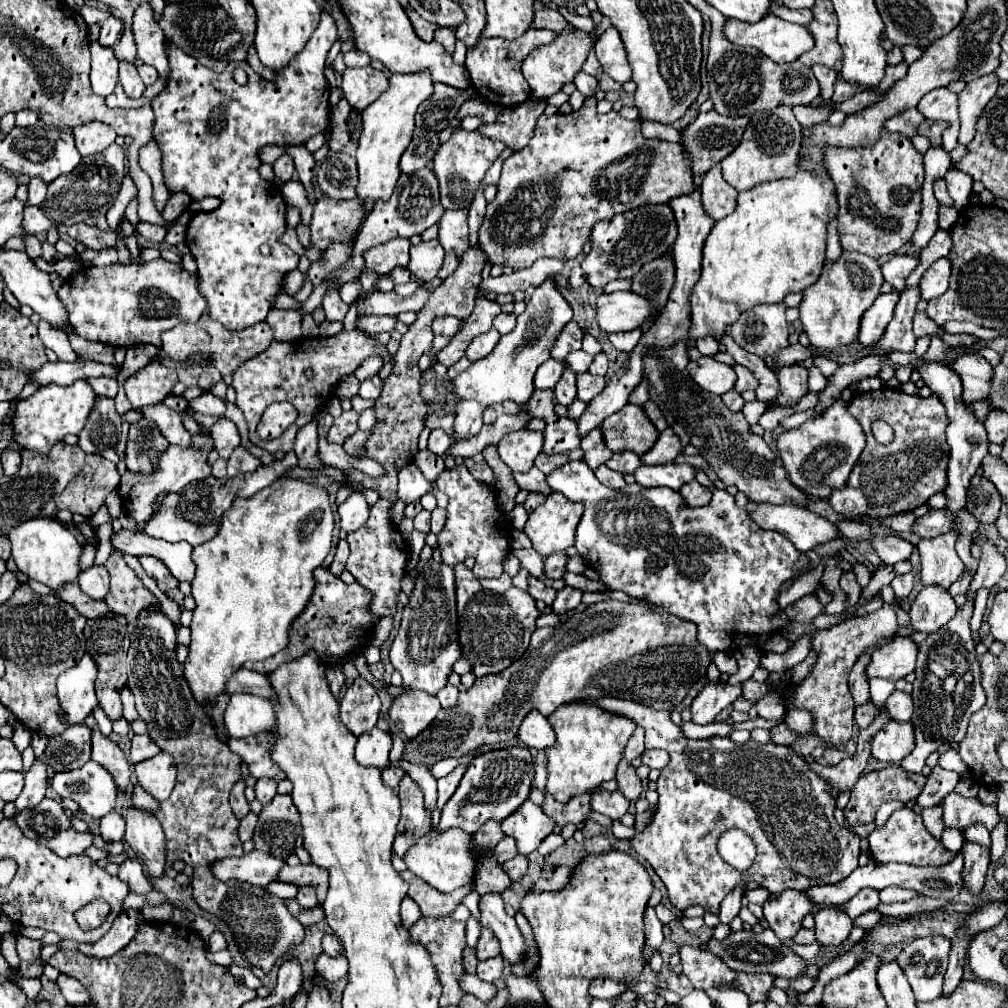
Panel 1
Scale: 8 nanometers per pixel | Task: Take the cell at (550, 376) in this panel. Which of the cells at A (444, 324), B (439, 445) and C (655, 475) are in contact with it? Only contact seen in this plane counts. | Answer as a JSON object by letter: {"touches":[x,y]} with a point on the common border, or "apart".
{"A":"apart","B":"apart","C":"apart"}

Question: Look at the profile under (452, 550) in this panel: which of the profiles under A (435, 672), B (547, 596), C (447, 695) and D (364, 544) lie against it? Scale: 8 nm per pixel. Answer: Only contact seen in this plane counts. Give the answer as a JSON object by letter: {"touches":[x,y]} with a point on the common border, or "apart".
{"A":{"touches":[447,563]},"B":"apart","C":"apart","D":"apart"}

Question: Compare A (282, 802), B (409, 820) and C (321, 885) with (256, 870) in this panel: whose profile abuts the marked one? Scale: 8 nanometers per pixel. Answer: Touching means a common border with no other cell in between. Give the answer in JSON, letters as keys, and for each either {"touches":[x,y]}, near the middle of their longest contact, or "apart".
{"A":{"touches":[270,854]},"B":"apart","C":{"touches":[280,871]}}

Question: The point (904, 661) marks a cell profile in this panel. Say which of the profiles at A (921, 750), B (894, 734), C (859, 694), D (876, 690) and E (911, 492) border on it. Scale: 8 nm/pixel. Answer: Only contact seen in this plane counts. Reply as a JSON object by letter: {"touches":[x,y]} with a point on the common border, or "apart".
{"A":{"touches":[916,653]},"B":"apart","C":{"touches":[865,666]},"D":{"touches":[881,678]},"E":"apart"}

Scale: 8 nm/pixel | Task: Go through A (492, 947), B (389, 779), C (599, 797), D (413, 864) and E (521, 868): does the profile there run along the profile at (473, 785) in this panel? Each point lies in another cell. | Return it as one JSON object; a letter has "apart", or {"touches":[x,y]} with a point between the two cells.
{"A":"apart","B":"apart","C":"apart","D":{"touches":[452,829]},"E":"apart"}

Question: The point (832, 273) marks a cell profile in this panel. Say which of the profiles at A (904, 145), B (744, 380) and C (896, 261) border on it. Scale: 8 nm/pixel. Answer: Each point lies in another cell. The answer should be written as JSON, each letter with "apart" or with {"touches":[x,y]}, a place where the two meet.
{"A":{"touches":[860,251]},"B":"apart","C":{"touches":[882,274]}}

